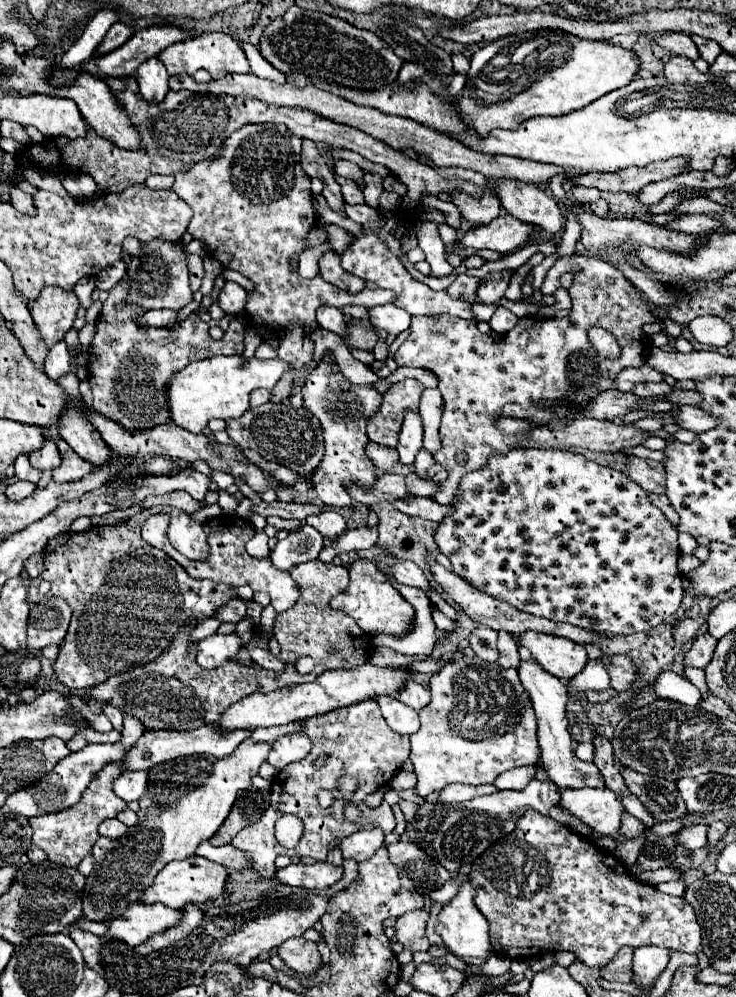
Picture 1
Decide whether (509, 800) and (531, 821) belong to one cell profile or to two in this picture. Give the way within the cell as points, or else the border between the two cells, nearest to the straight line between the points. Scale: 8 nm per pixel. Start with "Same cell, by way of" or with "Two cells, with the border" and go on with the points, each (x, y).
Two cells, with the border (507, 836), (516, 829), (518, 820), (529, 809), (544, 814), (544, 816), (550, 816), (550, 818), (559, 823)

